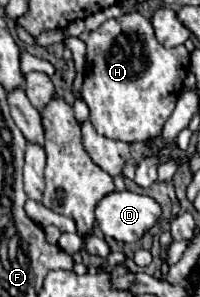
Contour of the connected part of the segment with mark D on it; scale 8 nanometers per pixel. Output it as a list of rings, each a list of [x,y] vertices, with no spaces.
[[[129,190],[107,194],[95,208],[97,226],[119,242],[137,242],[161,216],[159,204]]]

